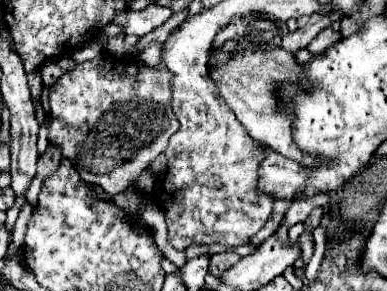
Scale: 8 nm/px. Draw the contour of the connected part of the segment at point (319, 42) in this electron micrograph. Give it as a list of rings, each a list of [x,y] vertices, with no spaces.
[[[325,28],[325,30],[321,30],[321,32],[311,40],[311,44],[307,46],[307,50],[309,50],[311,54],[325,52],[325,48],[329,48],[329,44],[335,44],[337,40],[341,40],[341,34],[339,34],[339,32],[333,32],[331,28]]]

